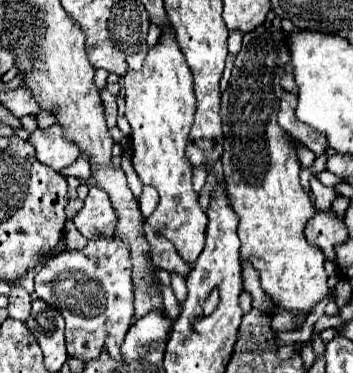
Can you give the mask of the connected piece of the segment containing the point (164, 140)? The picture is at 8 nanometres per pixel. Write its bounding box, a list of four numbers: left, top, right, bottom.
[124,23,208,263]

